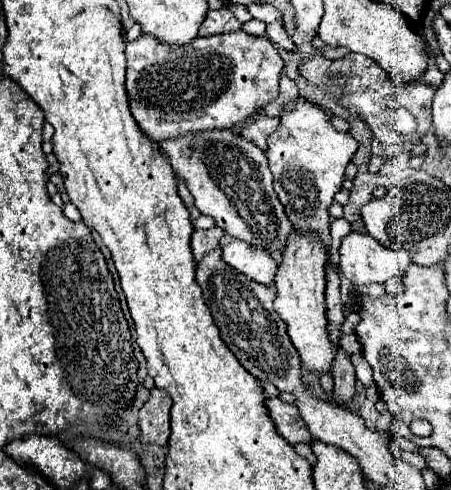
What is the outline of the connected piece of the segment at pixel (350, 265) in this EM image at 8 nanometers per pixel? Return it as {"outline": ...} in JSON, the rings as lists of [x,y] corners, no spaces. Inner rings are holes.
{"outline":[[[351,231],[349,235],[345,235],[345,239],[341,243],[339,269],[355,287],[359,287],[363,283],[387,283],[389,279],[405,277],[407,267],[411,263],[413,263],[413,259],[407,249],[387,249],[377,239],[365,235],[365,233]]]}

